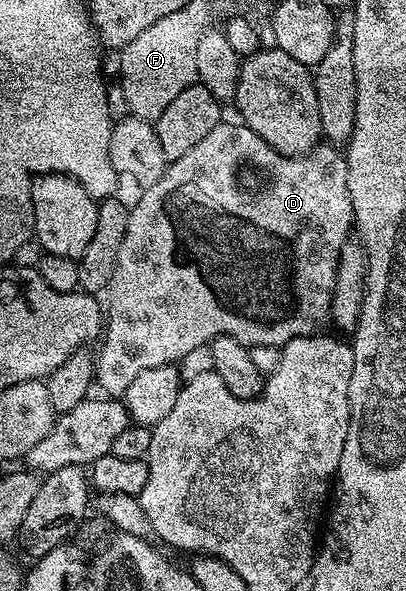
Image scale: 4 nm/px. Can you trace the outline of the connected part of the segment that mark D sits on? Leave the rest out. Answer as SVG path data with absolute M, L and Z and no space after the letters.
M223 122L216 126L216 130L212 130L212 134L207 134L204 142L196 142L196 146L192 146L192 150L188 150L188 154L184 154L180 158L169 161L166 166L166 173L161 176L157 182L150 188L145 189L141 193L142 197L138 200L138 205L135 208L129 209L130 217L128 218L128 230L124 234L124 246L120 246L120 258L116 262L116 270L114 271L114 281L111 282L108 289L108 297L110 296L110 312L108 308L108 319L104 324L104 339L101 341L102 353L96 356L96 384L103 388L105 395L110 398L118 398L126 393L128 385L135 380L136 374L140 374L143 370L152 370L152 366L160 366L161 364L174 364L181 361L184 356L189 354L201 344L209 344L216 336L231 336L237 340L241 340L247 346L259 344L260 346L272 346L273 348L284 346L292 338L300 338L301 336L313 336L321 333L322 328L327 326L331 319L330 304L333 302L334 283L337 280L337 266L340 258L341 248L346 243L351 235L352 229L355 227L354 211L352 210L352 198L348 190L348 170L346 169L346 157L333 144L322 142L318 147L313 148L311 152L304 156L281 156L276 149L268 146L268 142L264 142L264 138L260 138L256 133L247 128L241 122L229 124Z

